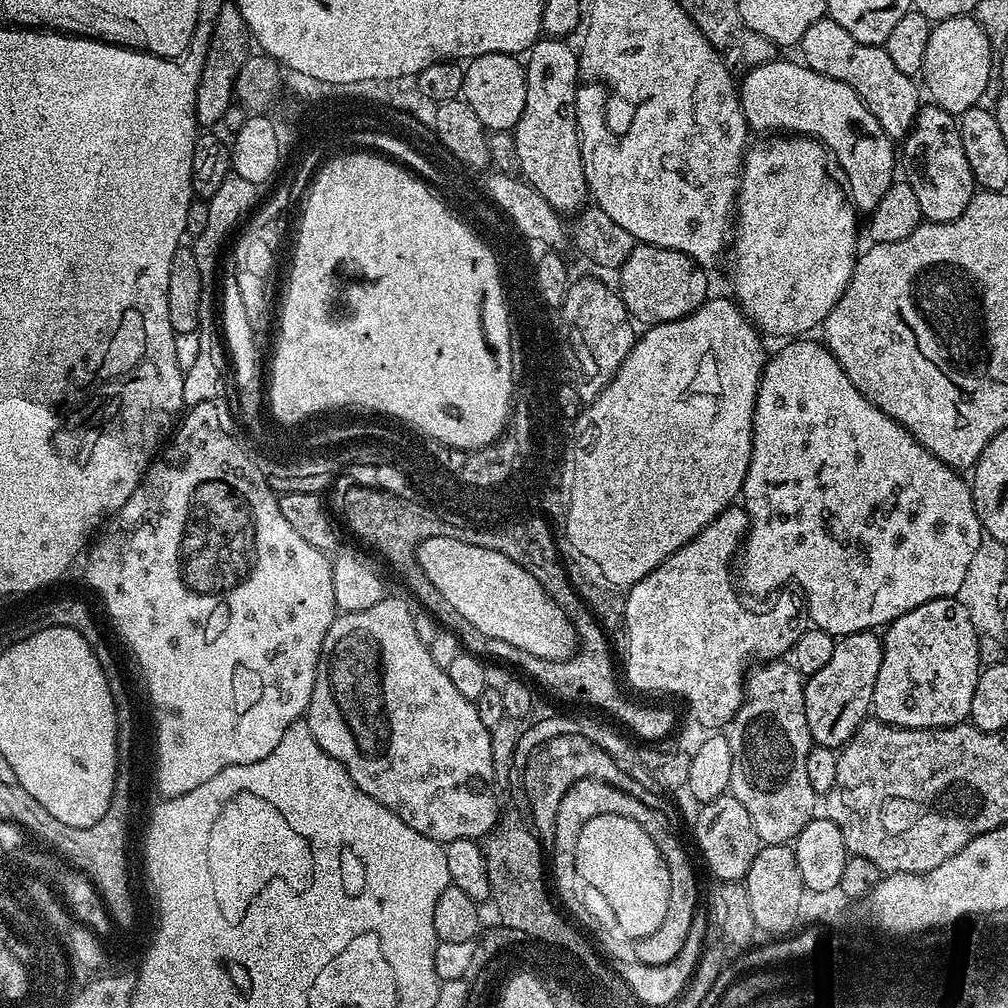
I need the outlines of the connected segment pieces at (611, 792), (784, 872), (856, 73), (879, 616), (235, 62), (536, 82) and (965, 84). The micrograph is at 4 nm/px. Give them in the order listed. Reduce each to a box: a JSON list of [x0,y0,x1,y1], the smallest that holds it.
[[550,780,700,966],[743,844,804,938],[798,18,922,142],[738,338,982,638],[196,2,250,126],[514,38,589,214],[922,15,994,118]]

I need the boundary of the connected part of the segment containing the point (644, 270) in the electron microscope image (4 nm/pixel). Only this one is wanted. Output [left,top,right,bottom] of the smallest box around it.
[618,243,709,326]

